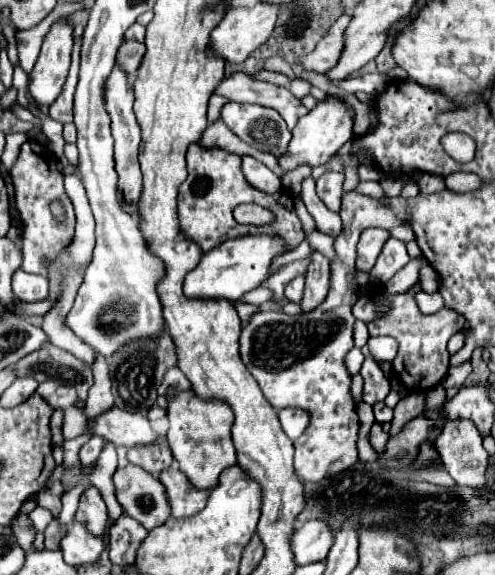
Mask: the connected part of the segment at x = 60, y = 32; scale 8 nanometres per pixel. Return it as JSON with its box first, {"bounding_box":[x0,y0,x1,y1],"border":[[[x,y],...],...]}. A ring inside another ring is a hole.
{"bounding_box":[30,17,72,105],"border":[[[64,17],[56,21],[44,37],[30,83],[30,95],[38,105],[52,105],[62,91],[70,67],[72,29],[70,17]]]}

